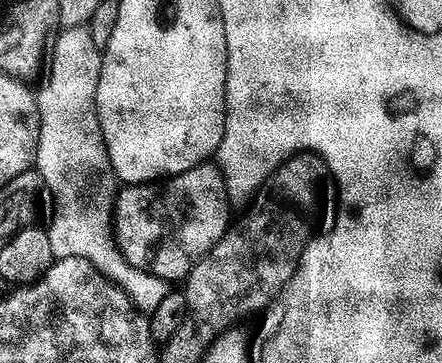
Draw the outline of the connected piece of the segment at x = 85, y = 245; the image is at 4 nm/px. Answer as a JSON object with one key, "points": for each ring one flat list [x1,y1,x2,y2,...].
{"points":[[70,25,56,34,51,45,51,56,47,61,49,78,46,79,45,86,41,90,38,88,35,93,37,114,41,120,35,167,45,180,48,196,53,196,53,218,50,219,49,225,47,224,47,232,51,239,54,258,87,259,91,267,98,269,108,281,118,285,129,296,131,303,140,313,148,315,153,313,155,307,159,307,161,300,170,293,171,283,127,263,113,235,113,202,117,200,119,182,111,167,111,159,107,155,101,124,97,118,97,88,102,56,103,50,95,47,95,42,91,40,85,25]]}

